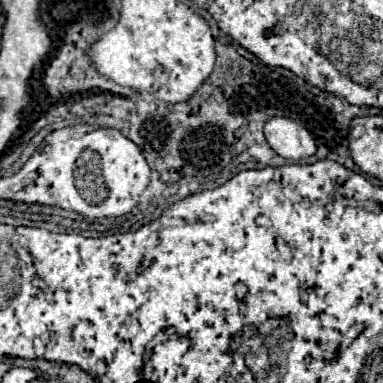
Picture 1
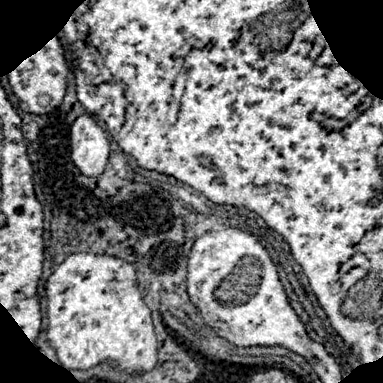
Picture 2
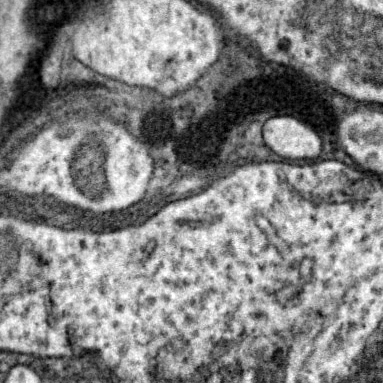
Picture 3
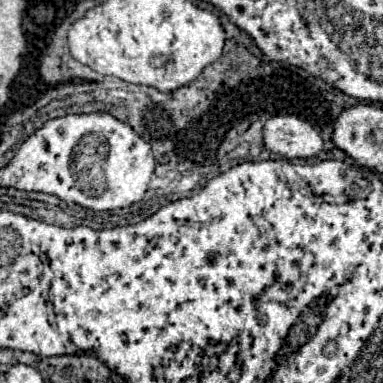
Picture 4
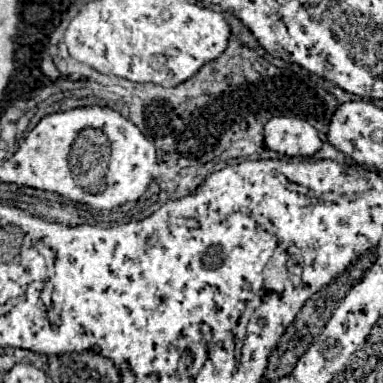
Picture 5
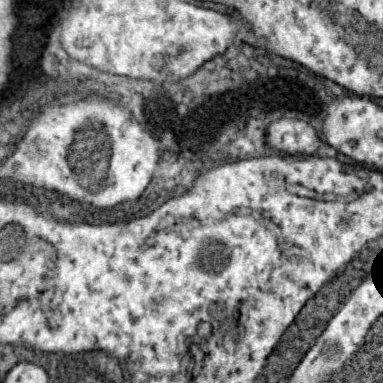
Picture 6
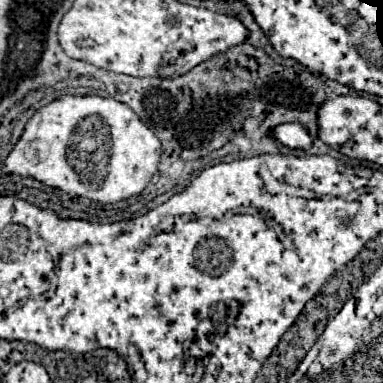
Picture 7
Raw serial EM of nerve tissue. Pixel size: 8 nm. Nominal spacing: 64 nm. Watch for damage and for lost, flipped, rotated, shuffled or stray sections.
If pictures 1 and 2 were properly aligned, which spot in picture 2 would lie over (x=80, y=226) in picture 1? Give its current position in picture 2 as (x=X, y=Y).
(x=288, y=258)

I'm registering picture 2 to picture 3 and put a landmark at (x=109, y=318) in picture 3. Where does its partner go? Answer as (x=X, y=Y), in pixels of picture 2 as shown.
(x=342, y=178)

